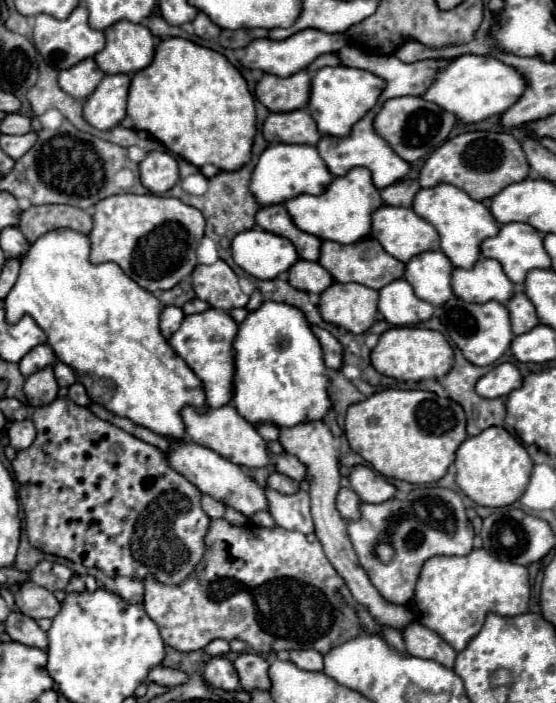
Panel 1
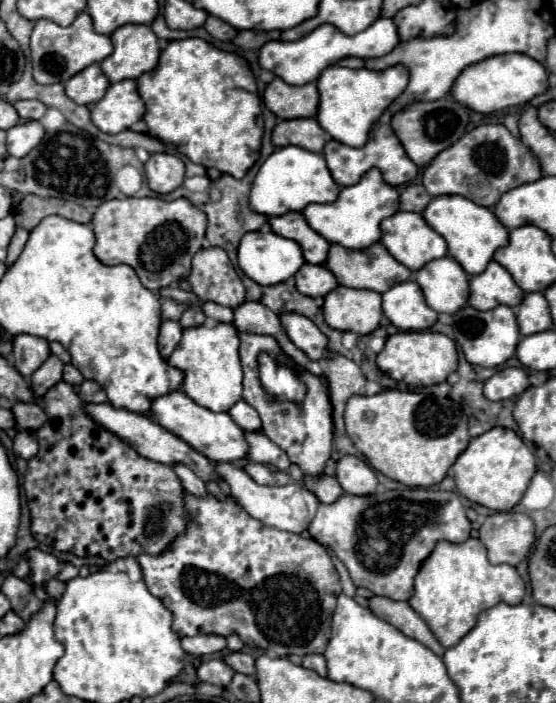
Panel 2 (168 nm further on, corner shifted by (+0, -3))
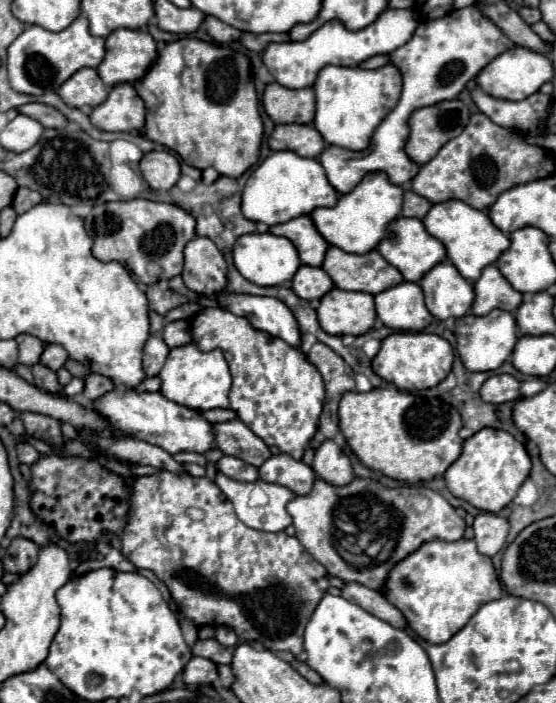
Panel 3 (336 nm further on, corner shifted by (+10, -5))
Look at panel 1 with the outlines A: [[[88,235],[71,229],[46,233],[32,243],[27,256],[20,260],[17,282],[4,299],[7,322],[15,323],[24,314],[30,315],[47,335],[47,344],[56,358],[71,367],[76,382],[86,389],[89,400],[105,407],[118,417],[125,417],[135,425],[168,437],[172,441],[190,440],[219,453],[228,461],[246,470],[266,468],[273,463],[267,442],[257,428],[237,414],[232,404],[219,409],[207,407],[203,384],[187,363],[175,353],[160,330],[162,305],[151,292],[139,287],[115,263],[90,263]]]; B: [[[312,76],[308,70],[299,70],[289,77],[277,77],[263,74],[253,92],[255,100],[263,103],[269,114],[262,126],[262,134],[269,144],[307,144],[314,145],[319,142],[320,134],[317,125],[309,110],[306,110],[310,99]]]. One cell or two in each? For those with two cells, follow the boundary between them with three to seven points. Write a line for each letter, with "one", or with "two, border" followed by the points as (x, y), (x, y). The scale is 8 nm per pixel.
A: two, border (207, 407), (203, 412), (199, 413), (189, 405), (180, 411), (186, 439)
B: two, border (305, 108), (302, 107), (285, 112), (269, 112)

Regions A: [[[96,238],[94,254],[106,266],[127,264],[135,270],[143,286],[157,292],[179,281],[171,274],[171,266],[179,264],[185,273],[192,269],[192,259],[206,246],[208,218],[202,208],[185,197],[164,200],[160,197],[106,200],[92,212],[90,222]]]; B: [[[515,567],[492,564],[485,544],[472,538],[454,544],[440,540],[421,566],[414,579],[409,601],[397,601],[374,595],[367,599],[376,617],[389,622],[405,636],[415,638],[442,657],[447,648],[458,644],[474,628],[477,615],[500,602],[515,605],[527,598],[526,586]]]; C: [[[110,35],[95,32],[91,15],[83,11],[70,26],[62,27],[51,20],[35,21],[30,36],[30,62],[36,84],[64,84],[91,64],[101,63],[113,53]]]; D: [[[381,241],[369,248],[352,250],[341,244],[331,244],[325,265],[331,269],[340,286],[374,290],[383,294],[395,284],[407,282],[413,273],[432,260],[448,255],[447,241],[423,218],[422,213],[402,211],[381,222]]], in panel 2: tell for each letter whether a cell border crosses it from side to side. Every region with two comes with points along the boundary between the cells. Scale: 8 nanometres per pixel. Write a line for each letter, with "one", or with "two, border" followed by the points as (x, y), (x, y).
A: one
B: two, border (408, 601), (407, 603), (410, 607), (446, 648)
C: one
D: two, border (380, 241), (396, 259), (412, 273)

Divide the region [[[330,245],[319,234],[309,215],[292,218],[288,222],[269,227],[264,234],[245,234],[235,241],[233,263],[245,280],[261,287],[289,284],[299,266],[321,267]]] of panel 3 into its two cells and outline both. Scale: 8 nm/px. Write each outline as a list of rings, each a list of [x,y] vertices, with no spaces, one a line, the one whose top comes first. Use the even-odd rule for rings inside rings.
[[[309,215],[292,218],[288,222],[269,227],[270,234],[282,236],[292,242],[302,264],[321,267],[330,245],[319,234]]]
[[[268,231],[264,234],[251,233],[240,236],[232,250],[235,269],[245,280],[261,287],[289,284],[299,266],[302,266],[292,242]]]

